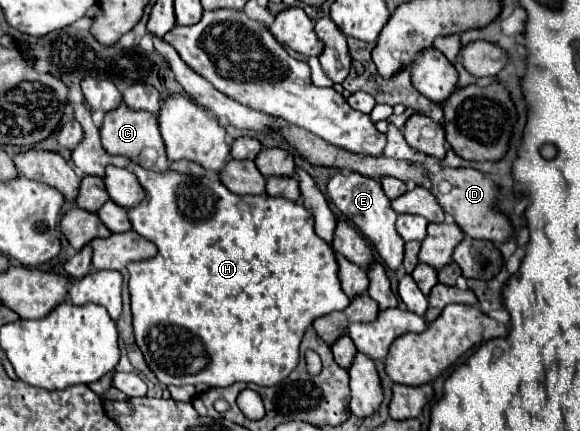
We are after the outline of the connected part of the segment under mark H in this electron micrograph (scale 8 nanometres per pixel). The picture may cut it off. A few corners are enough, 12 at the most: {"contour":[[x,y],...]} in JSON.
{"contour":[[134,168],[136,344],[166,386],[276,386],[346,310],[286,198]]}

